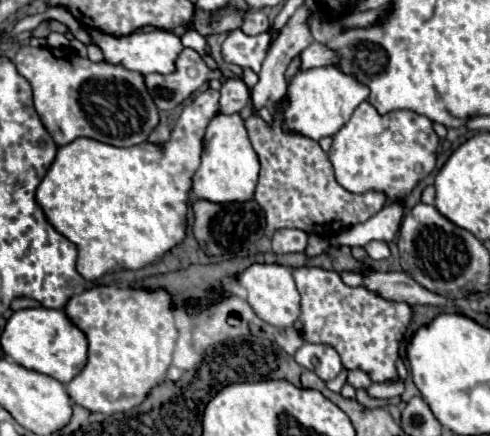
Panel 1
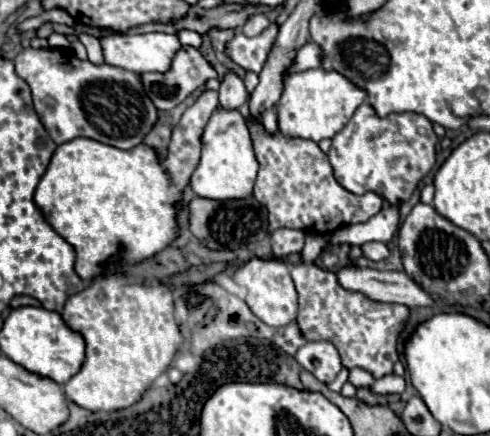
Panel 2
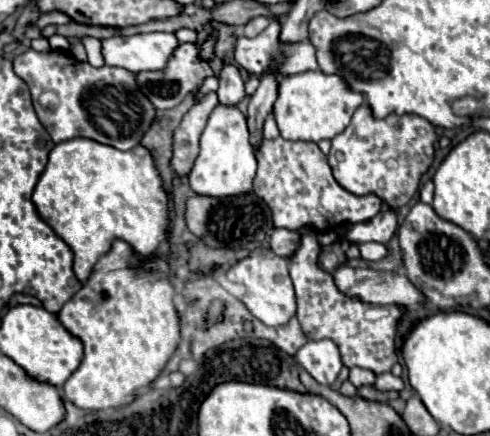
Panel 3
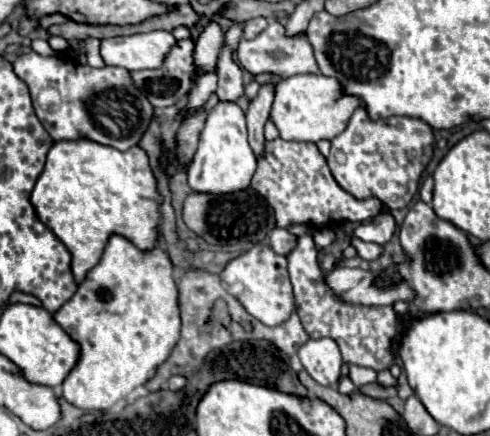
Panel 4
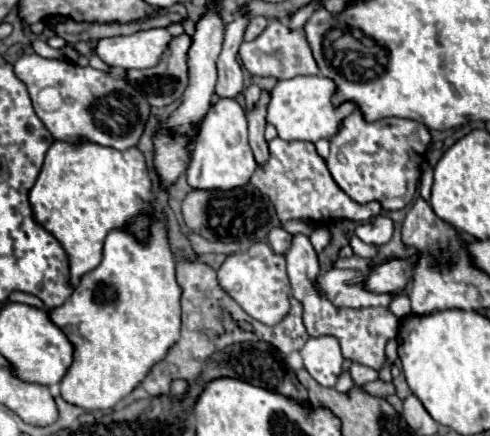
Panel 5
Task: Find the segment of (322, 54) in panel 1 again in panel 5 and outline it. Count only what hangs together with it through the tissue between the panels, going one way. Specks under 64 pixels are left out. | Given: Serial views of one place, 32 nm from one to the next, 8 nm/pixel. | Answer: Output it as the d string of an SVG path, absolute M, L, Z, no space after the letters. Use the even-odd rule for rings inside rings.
M270 20L266 30L252 42L242 42L240 62L252 76L272 76L278 80L290 80L296 76L318 76L320 70L312 58L312 50L302 30L292 30L280 20Z

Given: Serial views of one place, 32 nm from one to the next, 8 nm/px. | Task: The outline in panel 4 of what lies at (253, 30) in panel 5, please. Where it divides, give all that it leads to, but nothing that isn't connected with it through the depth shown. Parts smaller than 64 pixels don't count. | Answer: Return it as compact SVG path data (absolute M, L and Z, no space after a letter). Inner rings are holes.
M252 18L252 20L248 20L246 22L246 26L244 26L244 38L246 40L252 40L252 38L256 38L264 28L266 28L266 18Z

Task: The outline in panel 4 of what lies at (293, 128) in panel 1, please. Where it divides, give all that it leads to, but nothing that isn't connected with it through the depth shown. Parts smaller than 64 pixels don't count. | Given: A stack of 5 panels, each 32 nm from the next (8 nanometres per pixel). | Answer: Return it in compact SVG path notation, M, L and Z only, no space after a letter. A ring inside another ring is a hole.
M300 74L280 80L276 84L270 120L278 128L282 140L332 140L344 130L348 118L358 106L360 100L354 96L344 96L336 78L328 78L324 74Z

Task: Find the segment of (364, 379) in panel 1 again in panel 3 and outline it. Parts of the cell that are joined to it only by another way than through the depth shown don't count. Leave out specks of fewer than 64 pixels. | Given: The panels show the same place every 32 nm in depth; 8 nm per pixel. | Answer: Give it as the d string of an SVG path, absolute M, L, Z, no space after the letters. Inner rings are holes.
M354 366L354 368L350 368L350 382L352 382L356 388L360 388L360 386L364 386L364 384L374 384L374 382L376 382L376 374L374 374L372 370Z

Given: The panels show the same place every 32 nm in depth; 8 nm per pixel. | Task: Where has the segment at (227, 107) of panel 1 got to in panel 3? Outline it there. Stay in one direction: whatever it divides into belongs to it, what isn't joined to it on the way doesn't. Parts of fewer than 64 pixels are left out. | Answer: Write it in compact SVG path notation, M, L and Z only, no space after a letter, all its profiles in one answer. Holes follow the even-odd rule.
M224 60L218 80L220 80L220 86L218 86L216 94L218 94L218 100L222 104L238 104L246 96L240 70L234 64Z

